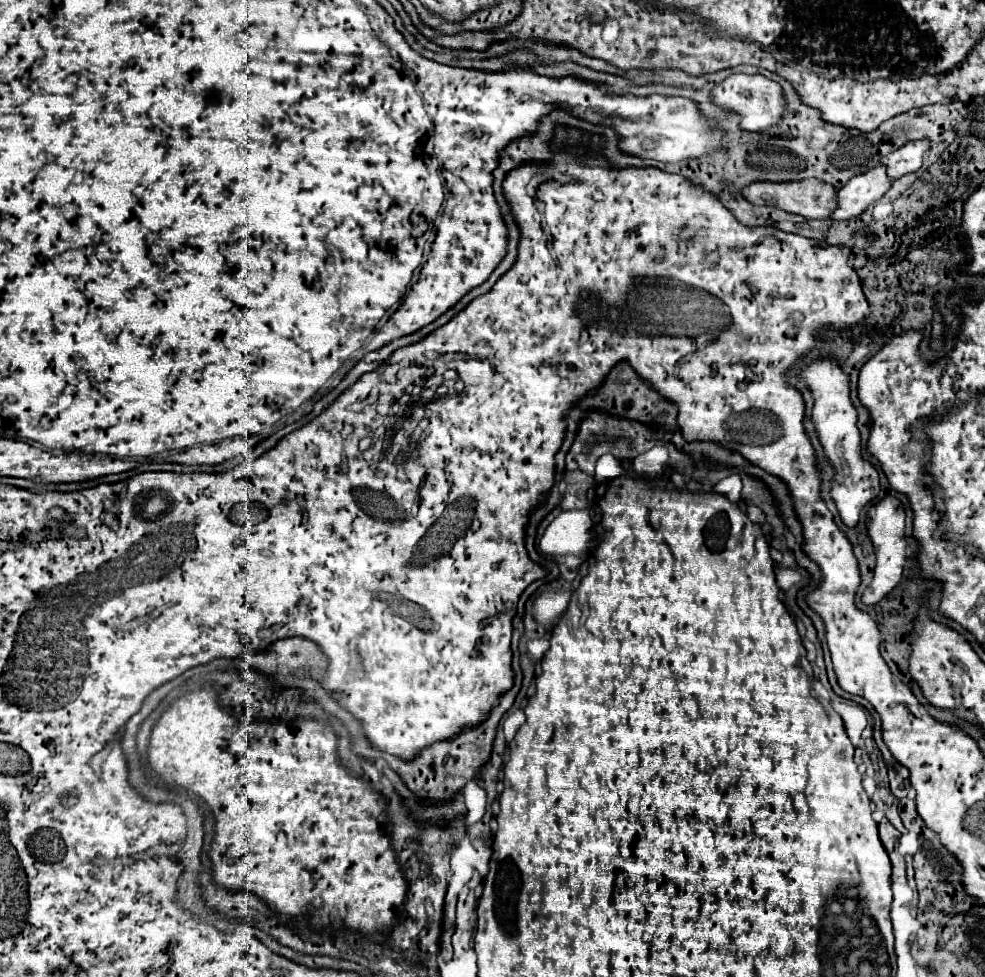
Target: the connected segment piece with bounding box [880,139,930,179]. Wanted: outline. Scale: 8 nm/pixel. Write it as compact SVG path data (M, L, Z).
M928 139L908 141L900 149L896 149L894 153L888 153L886 157L882 157L880 165L884 165L888 169L890 179L898 179L898 177L902 177L906 173L918 171L922 161L924 161L924 155L928 153L928 149L930 149Z

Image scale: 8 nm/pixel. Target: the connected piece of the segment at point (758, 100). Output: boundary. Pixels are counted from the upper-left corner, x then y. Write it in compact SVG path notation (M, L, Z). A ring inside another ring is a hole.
M744 73L730 75L722 83L718 83L710 91L710 99L714 105L736 113L740 117L738 125L742 131L764 131L764 129L776 125L776 121L780 121L780 117L784 113L784 105L786 105L778 83L766 79L764 75L744 75Z

